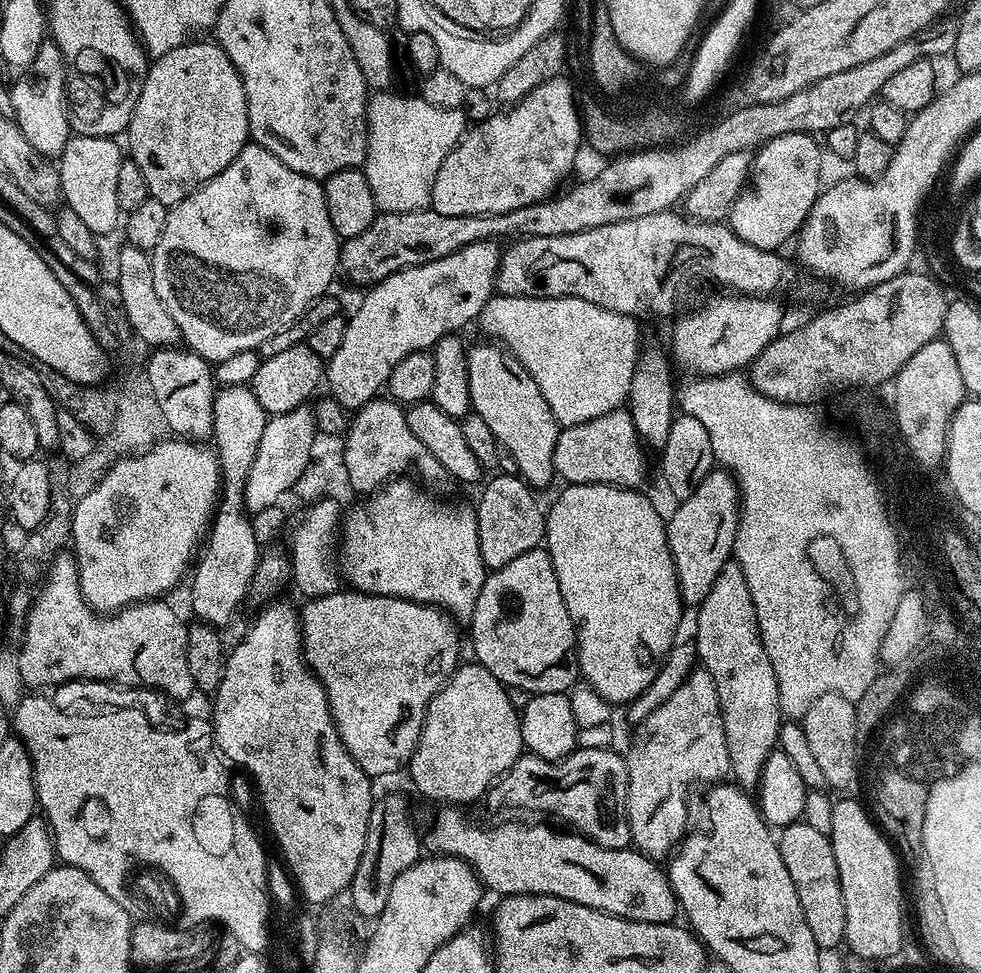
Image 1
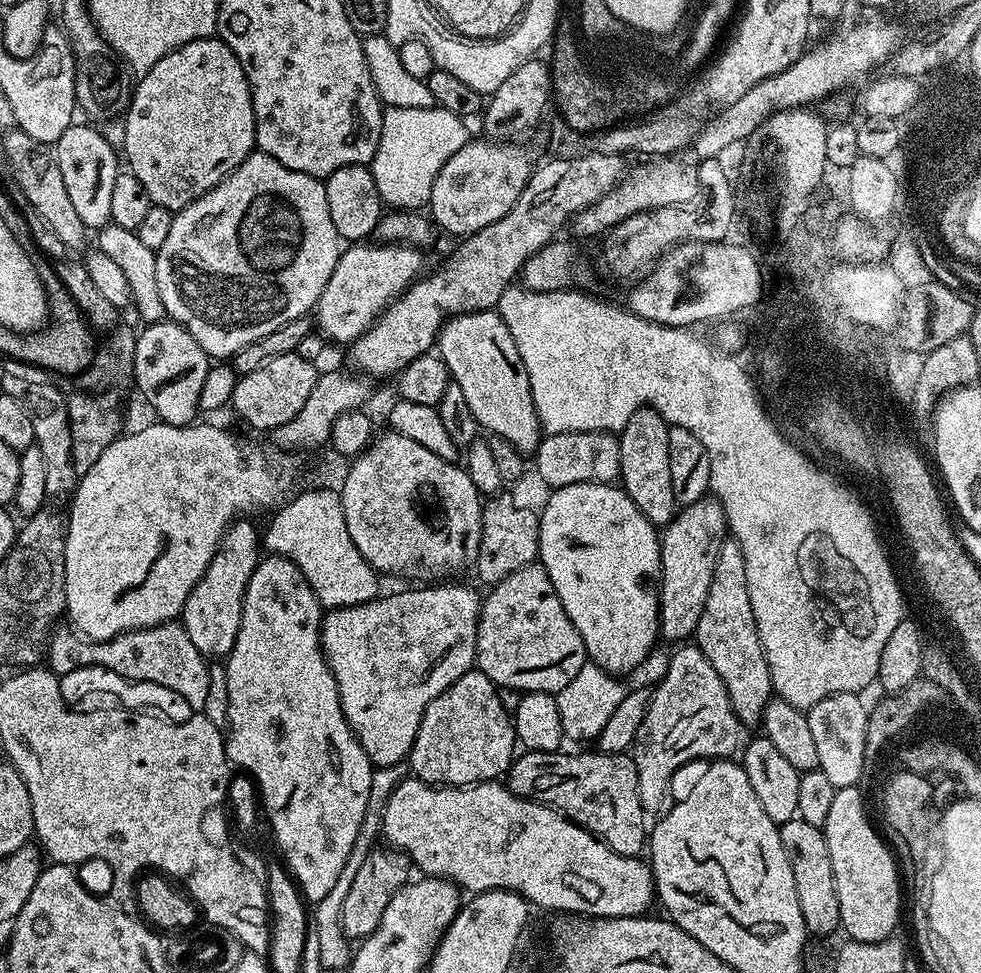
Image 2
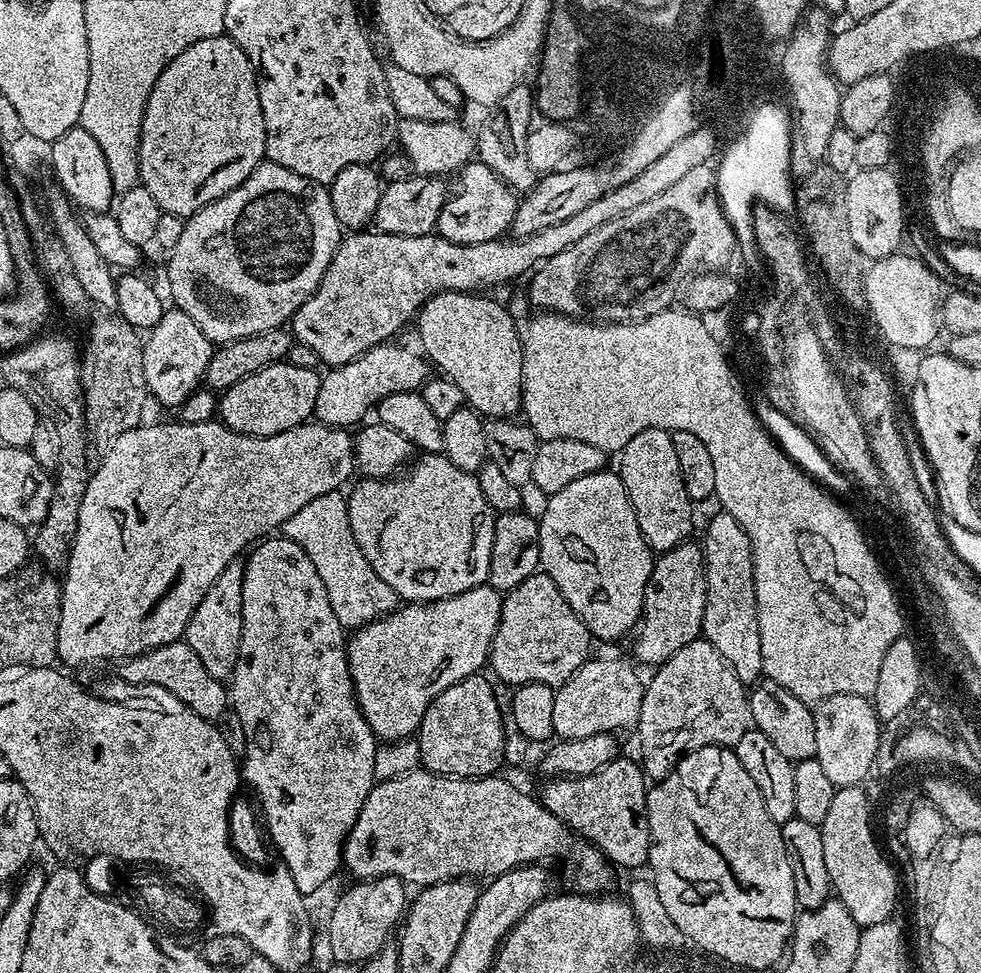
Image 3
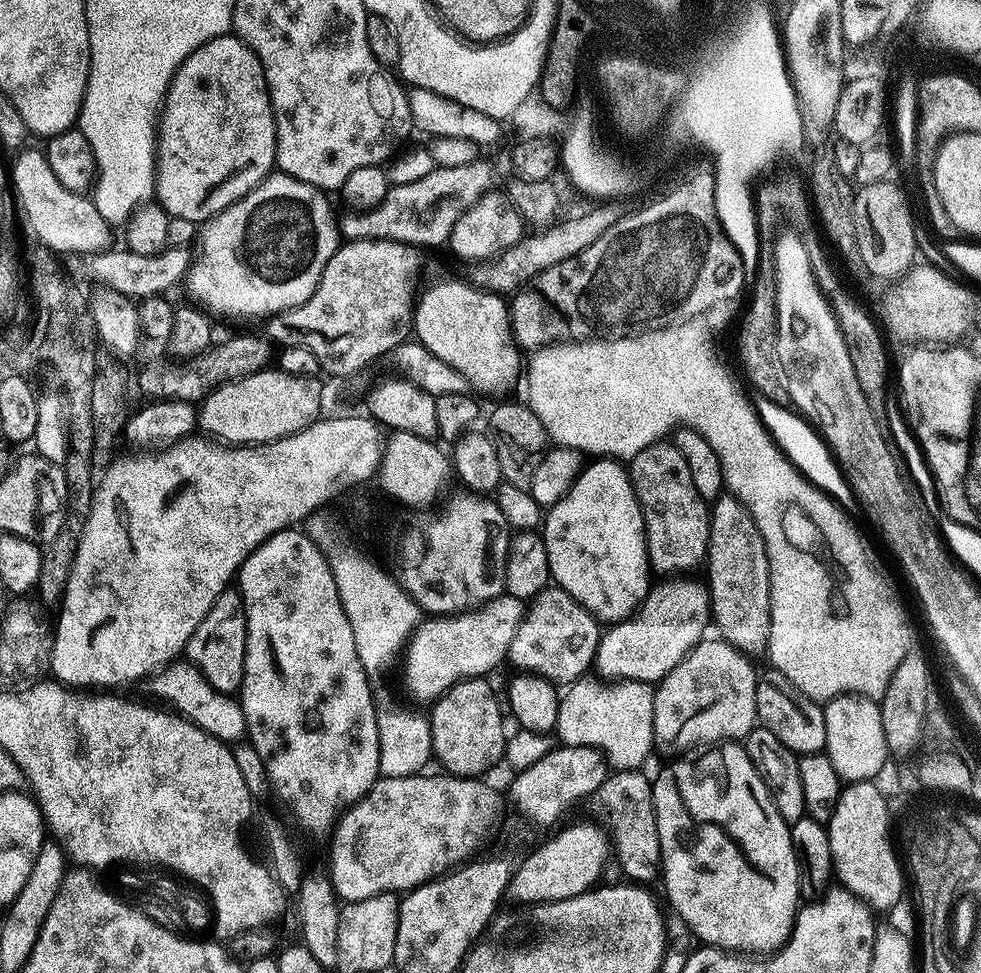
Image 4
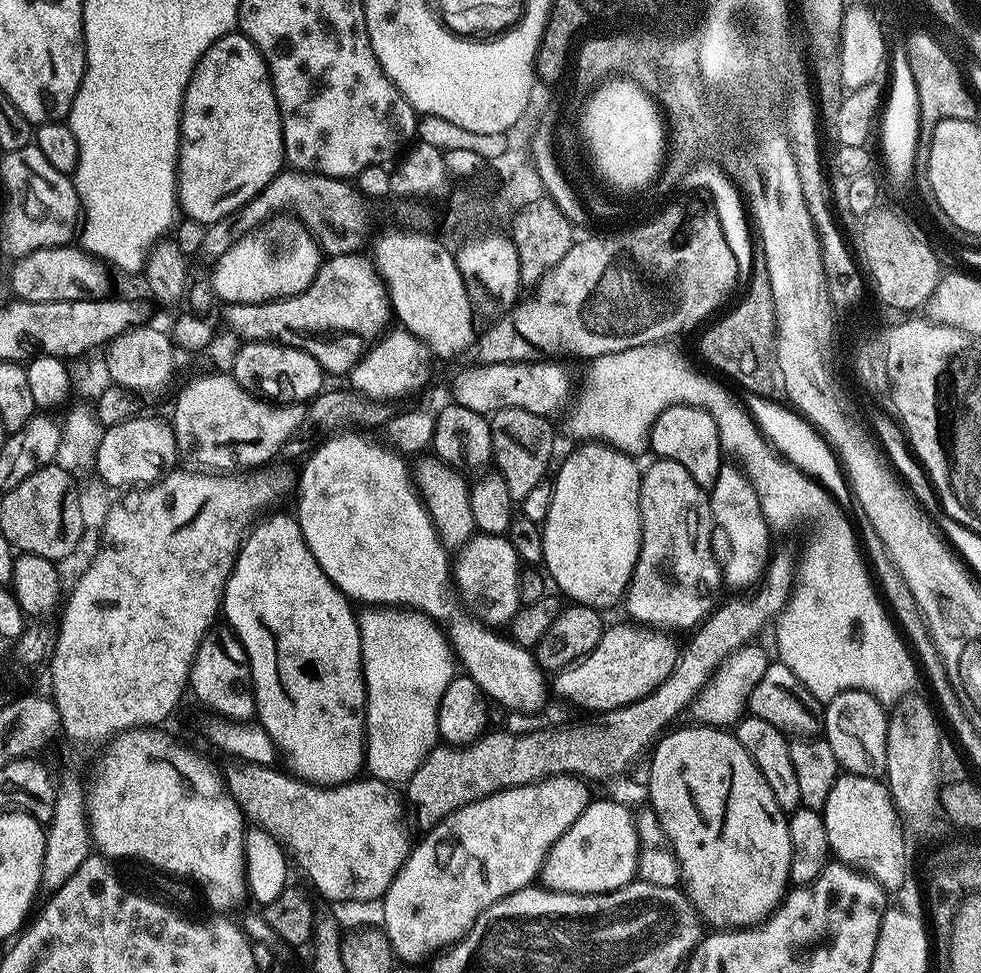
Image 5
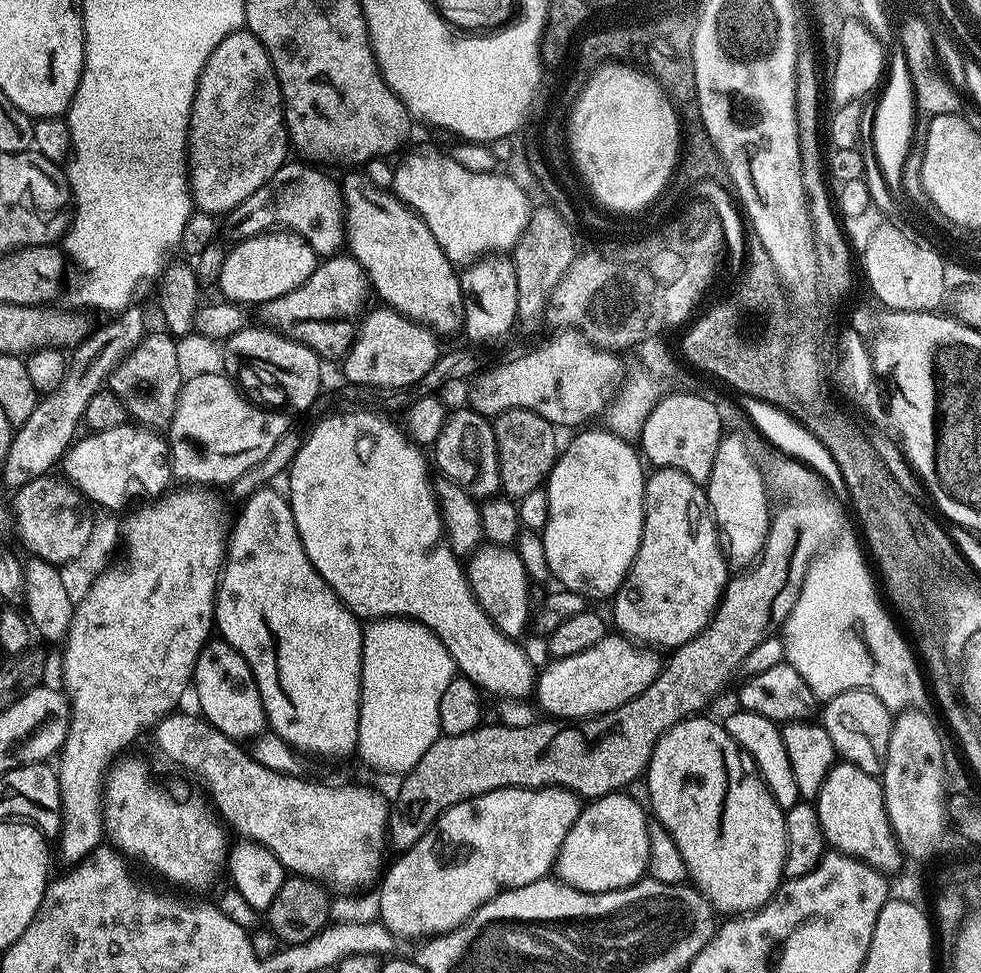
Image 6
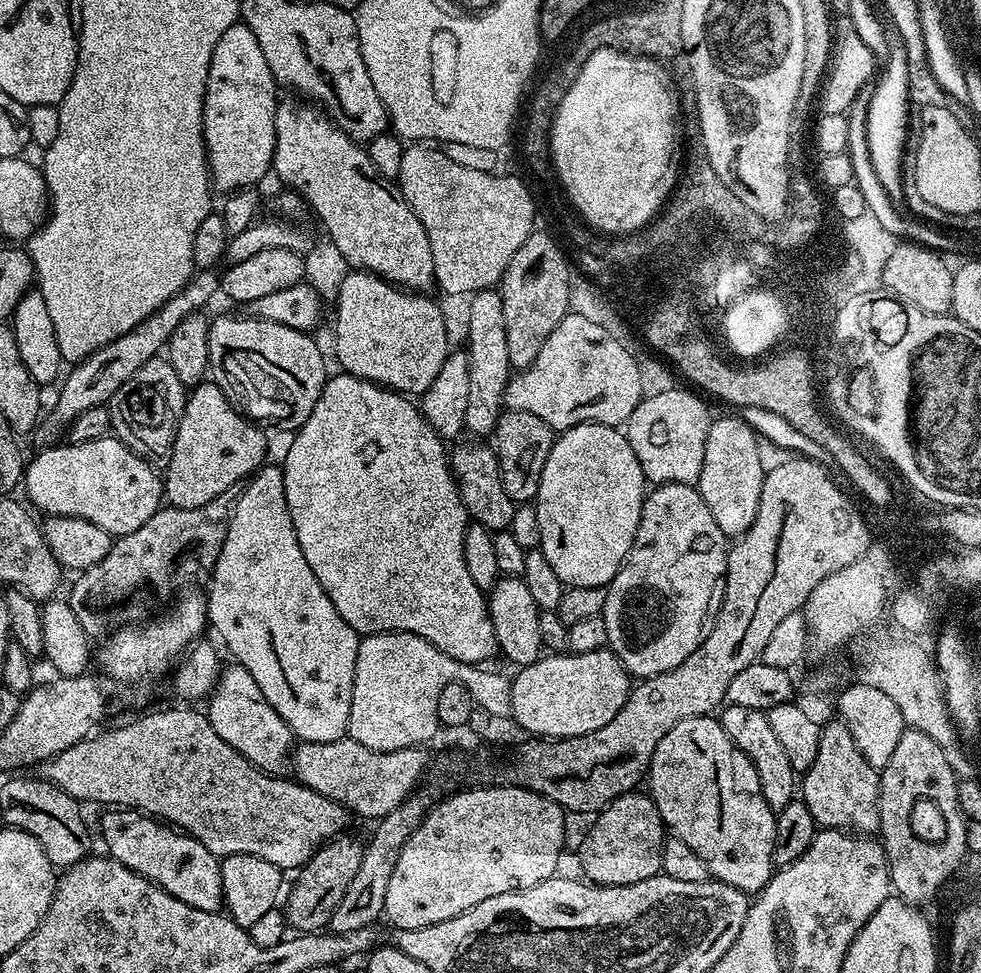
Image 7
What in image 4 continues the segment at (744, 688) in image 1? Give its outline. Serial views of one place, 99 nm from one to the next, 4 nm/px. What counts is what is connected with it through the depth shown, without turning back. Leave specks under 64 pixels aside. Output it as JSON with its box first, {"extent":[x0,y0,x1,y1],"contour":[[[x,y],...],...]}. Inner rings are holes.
{"extent":[708,494,770,654],"contour":[[[721,494],[711,505],[708,521],[708,599],[710,601],[710,620],[717,628],[719,635],[727,644],[733,644],[739,652],[753,654],[763,653],[768,647],[768,631],[770,630],[770,570],[768,555],[762,534],[741,500],[731,494]]]}

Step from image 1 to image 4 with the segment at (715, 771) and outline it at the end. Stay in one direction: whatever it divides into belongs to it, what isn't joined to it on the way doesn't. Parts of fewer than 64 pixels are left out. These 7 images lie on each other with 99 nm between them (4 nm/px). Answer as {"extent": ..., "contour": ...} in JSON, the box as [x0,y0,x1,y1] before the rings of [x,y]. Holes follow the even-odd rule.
{"extent":[653,638,758,748],"contour":[[[705,638],[688,651],[688,656],[670,670],[663,680],[655,685],[653,691],[653,734],[655,743],[664,748],[688,748],[691,744],[712,746],[717,742],[740,742],[757,727],[756,682],[758,671],[749,657],[739,652],[733,644],[727,644],[722,638]]]}

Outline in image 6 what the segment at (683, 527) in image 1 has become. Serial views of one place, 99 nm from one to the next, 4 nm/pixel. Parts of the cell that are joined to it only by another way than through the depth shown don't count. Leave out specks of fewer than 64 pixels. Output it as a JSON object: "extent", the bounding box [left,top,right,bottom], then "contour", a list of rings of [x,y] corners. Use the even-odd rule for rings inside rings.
{"extent":[534,634,662,722],"contour":[[[606,634],[602,642],[590,646],[590,650],[582,650],[582,654],[561,656],[551,661],[552,665],[544,673],[537,675],[534,680],[534,697],[541,713],[549,712],[549,717],[560,722],[579,722],[593,716],[602,716],[612,712],[618,706],[630,702],[635,696],[640,696],[654,682],[662,667],[662,660],[655,653],[635,646],[630,640],[619,634]]]}

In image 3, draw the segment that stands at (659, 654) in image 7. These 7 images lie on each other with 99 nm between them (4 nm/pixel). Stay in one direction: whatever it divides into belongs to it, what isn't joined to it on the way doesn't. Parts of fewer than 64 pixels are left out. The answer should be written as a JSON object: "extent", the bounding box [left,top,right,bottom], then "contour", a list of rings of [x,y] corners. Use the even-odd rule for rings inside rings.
{"extent":[618,428,694,553],"contour":[[[647,428],[618,453],[618,475],[630,498],[638,530],[653,553],[668,552],[674,546],[685,543],[692,532],[692,508],[694,502],[682,486],[682,470],[678,466],[678,454],[674,450],[672,433],[667,428]]]}

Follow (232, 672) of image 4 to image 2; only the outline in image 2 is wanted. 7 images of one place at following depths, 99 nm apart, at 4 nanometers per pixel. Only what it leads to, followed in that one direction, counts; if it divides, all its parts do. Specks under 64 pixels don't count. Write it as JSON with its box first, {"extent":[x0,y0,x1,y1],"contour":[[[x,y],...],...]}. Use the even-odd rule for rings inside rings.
{"extent":[182,518,262,658],"contour":[[[237,518],[224,532],[220,540],[220,549],[214,554],[206,574],[190,590],[186,606],[182,613],[182,623],[190,642],[205,658],[226,658],[232,653],[234,642],[238,638],[238,626],[242,622],[242,606],[246,586],[262,559],[262,536],[248,518]]]}

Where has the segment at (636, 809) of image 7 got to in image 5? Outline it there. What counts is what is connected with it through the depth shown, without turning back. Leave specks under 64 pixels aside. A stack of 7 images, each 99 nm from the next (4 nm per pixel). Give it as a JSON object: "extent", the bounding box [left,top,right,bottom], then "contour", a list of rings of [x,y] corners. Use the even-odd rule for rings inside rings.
{"extent":[538,799,639,896],"contour":[[[593,799],[574,826],[554,842],[540,868],[538,880],[550,892],[577,892],[583,896],[613,892],[637,879],[639,853],[636,820],[630,808],[628,812],[627,806],[616,800]]]}

